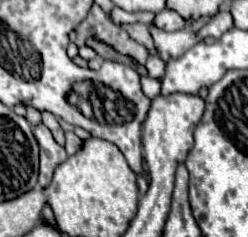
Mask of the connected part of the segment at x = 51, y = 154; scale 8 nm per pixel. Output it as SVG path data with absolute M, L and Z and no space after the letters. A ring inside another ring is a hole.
M43 123L33 127L33 135L39 143L39 185L49 187L55 167L67 159L67 153L55 143L51 131Z

